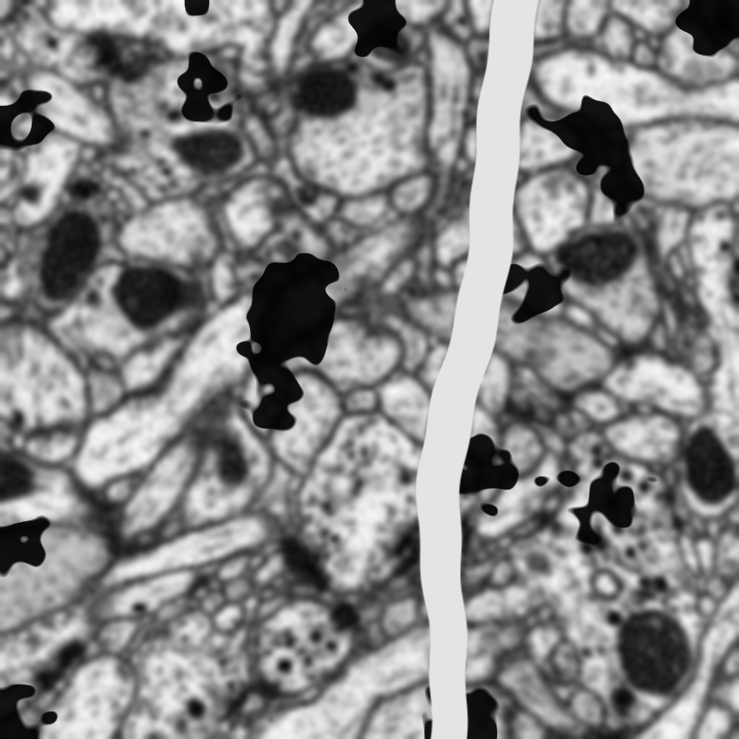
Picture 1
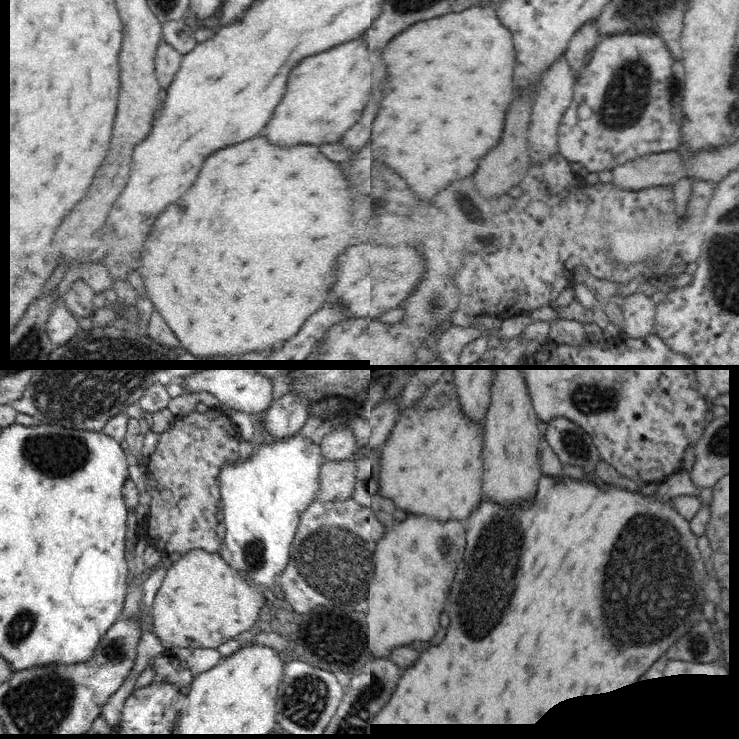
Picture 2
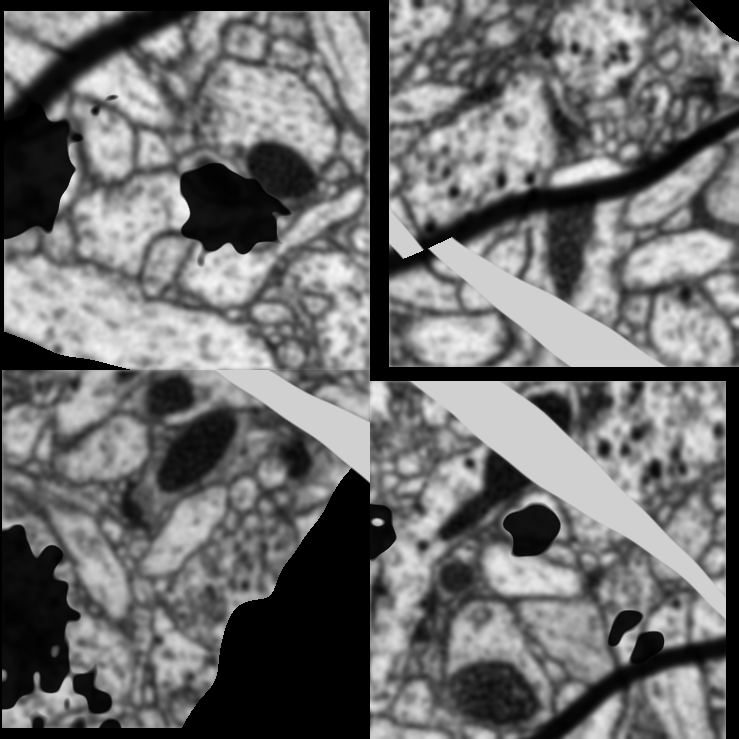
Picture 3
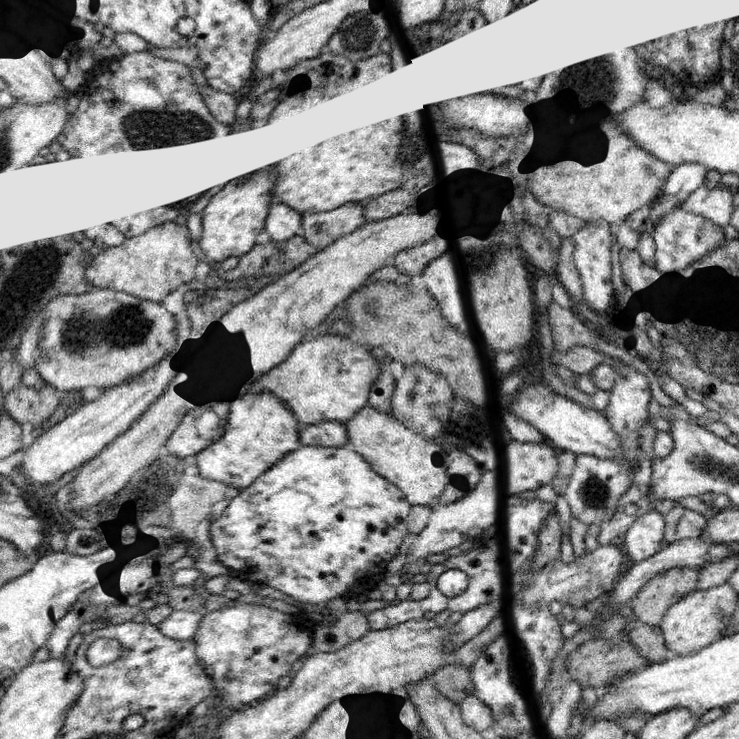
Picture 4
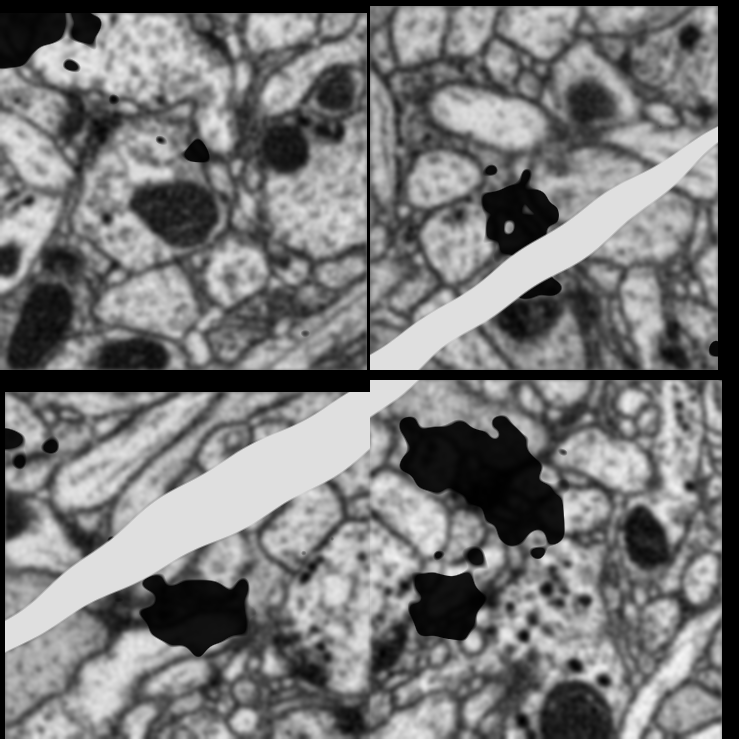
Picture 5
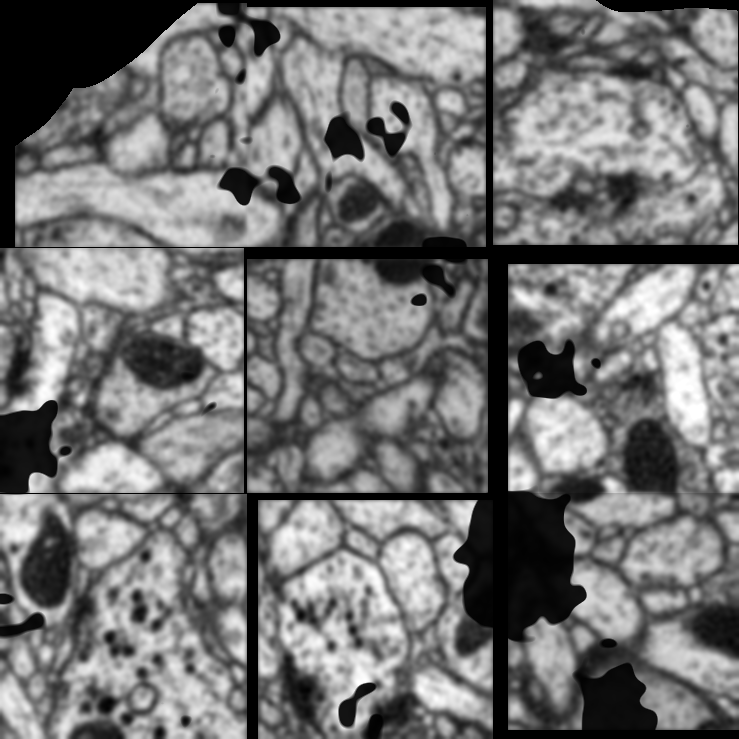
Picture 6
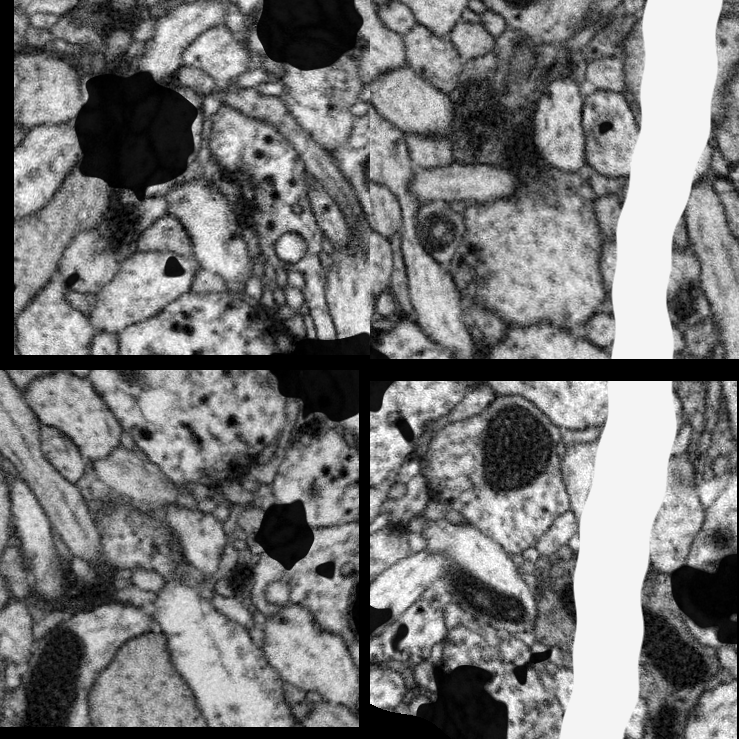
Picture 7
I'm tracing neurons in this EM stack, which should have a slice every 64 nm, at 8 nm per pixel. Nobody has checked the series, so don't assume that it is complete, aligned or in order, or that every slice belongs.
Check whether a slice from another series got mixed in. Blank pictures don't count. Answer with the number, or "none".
2

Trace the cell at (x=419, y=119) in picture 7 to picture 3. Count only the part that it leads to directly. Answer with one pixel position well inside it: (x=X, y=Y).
(x=105, y=137)

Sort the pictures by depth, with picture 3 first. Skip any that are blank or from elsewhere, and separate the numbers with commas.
3, 6, 1, 5, 4, 7

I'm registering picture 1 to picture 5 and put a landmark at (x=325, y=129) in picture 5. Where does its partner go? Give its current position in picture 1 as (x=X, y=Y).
(x=377, y=76)

